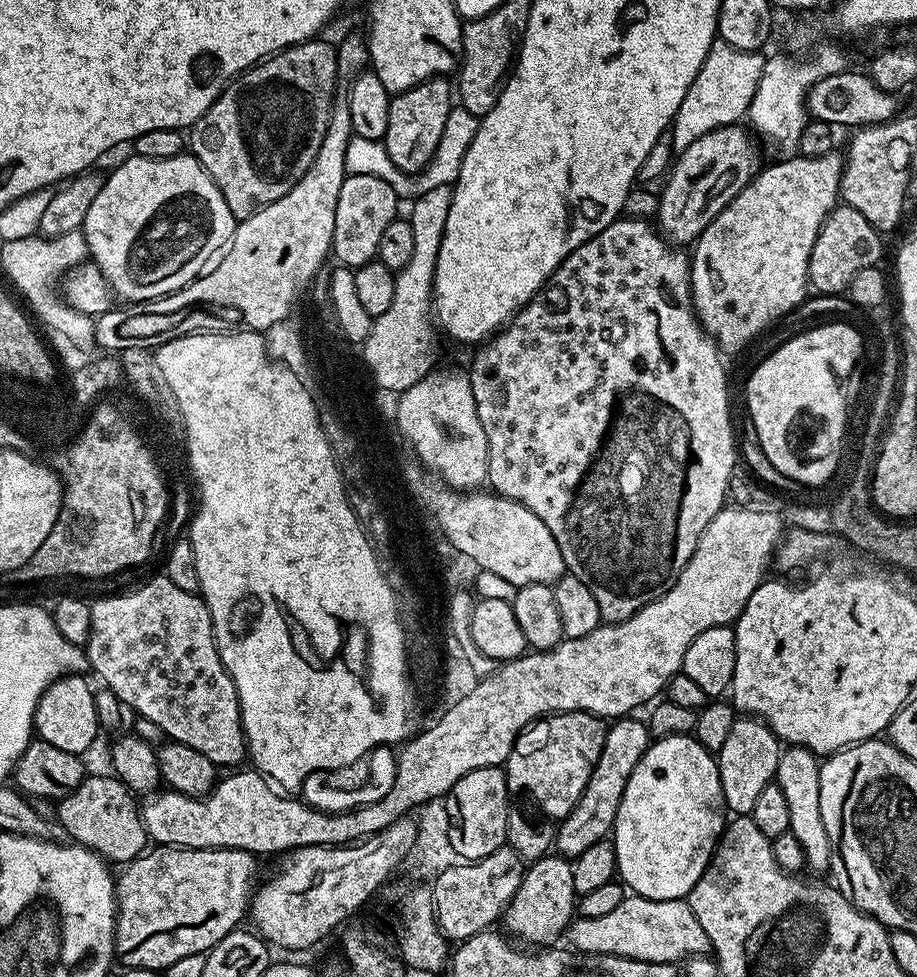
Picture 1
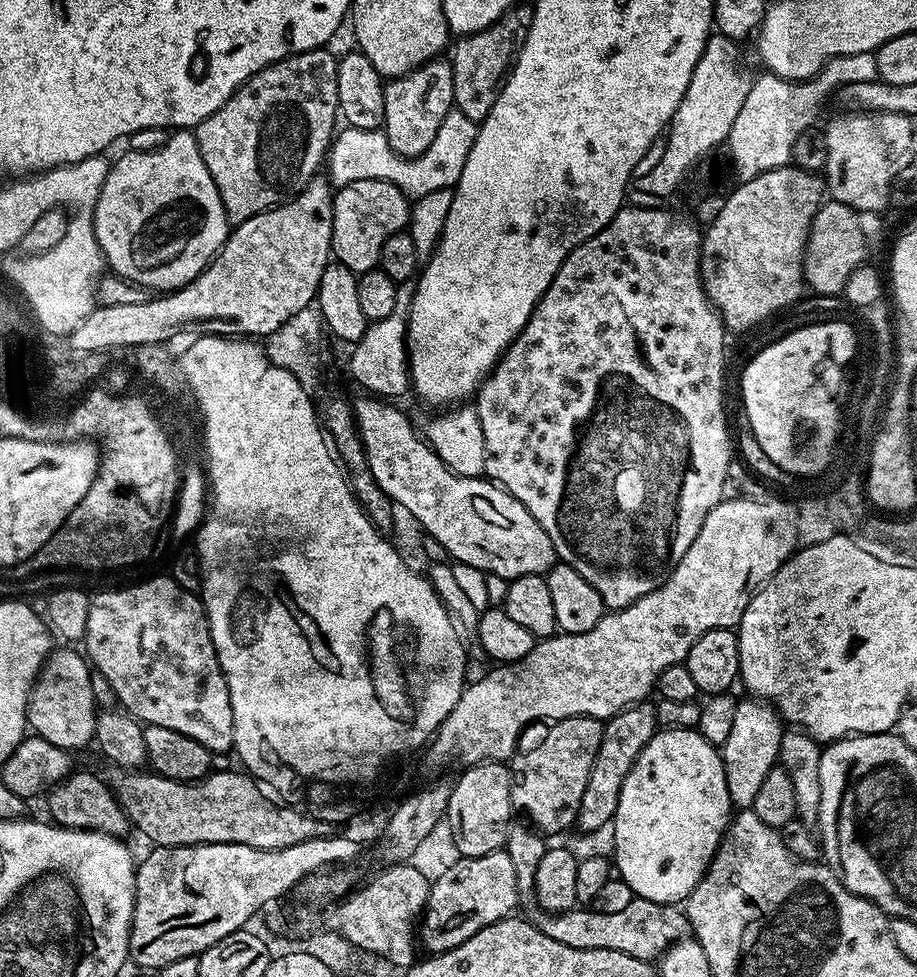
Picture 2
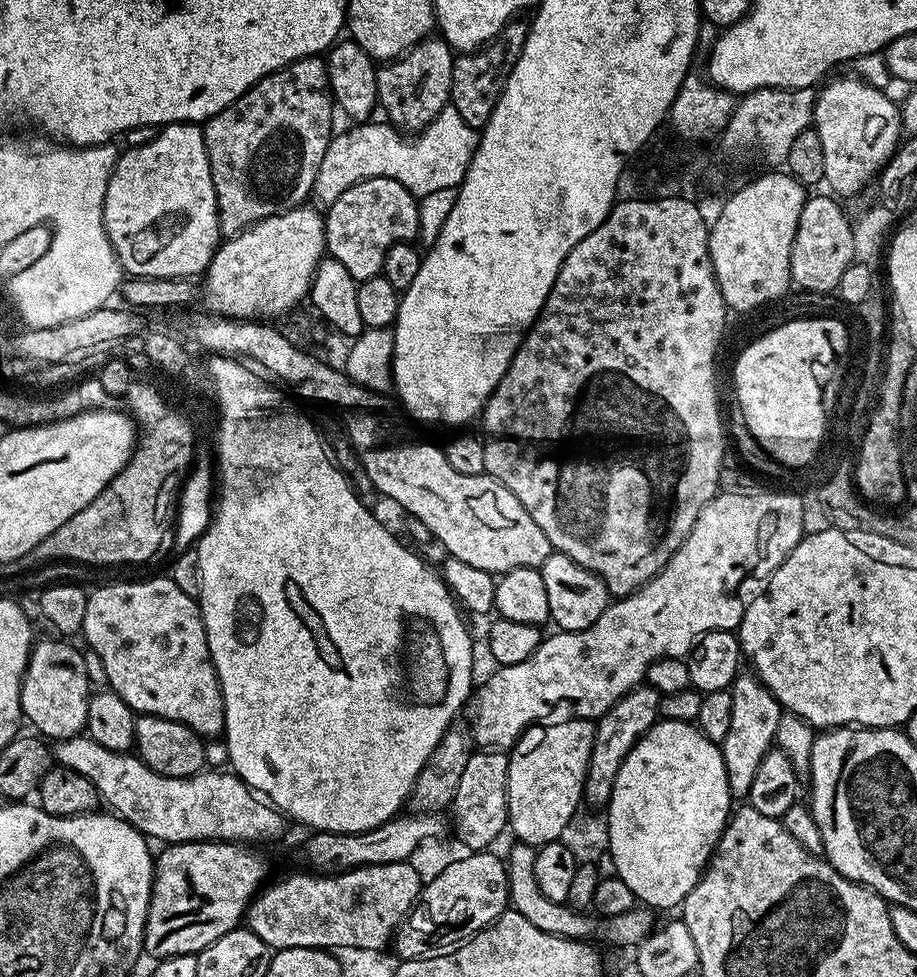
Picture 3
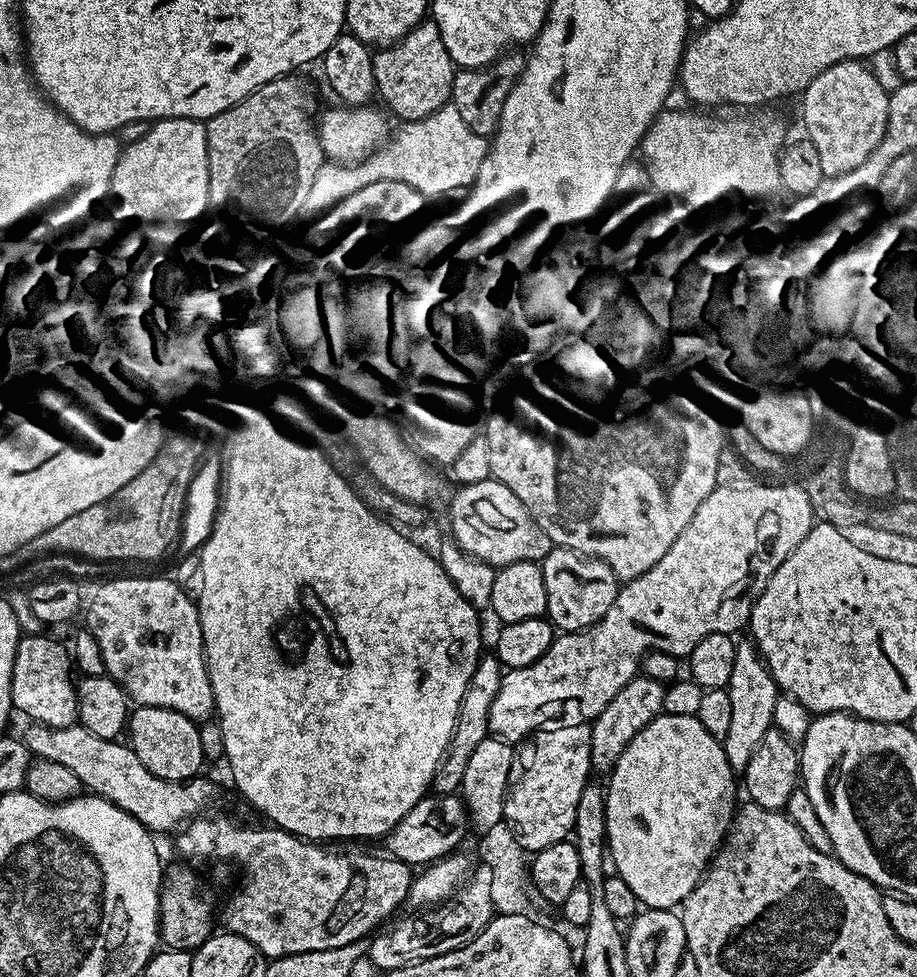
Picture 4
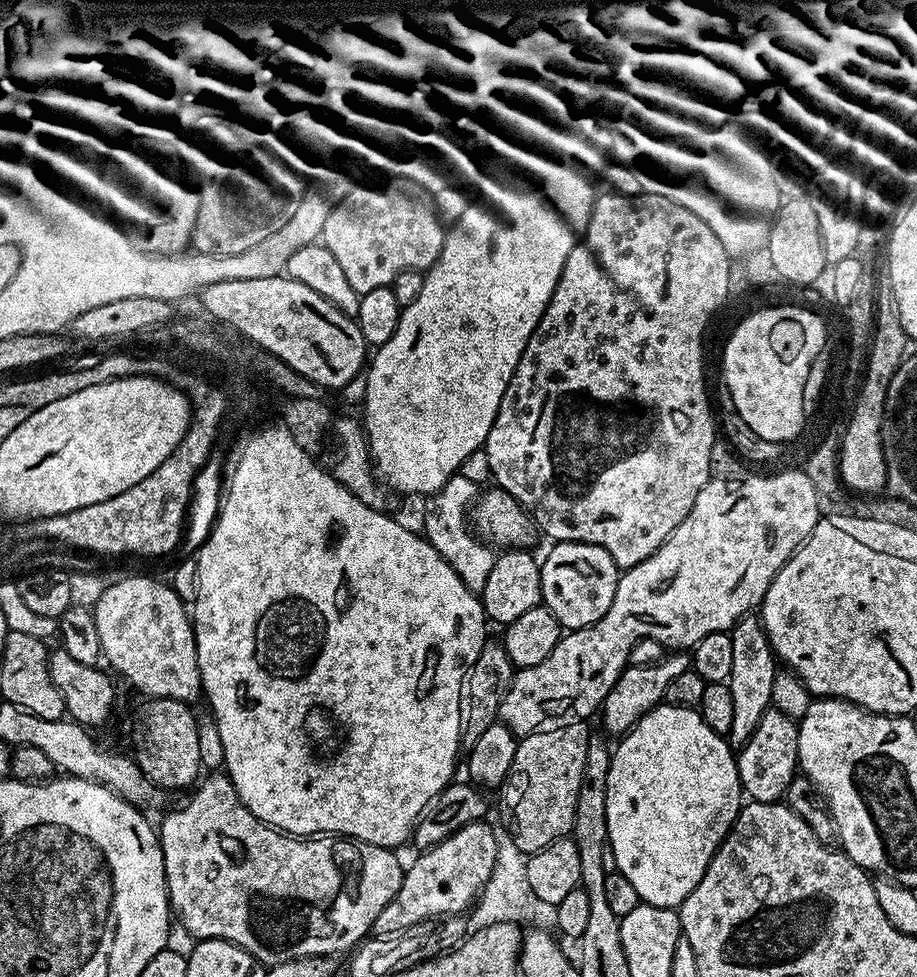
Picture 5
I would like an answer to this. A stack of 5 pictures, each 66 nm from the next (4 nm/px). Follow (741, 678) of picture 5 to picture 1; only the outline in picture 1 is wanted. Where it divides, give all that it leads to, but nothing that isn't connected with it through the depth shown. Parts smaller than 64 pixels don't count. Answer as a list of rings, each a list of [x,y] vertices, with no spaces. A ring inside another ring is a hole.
[[[737,718],[722,750],[715,753],[718,774],[722,782],[724,807],[736,816],[747,816],[754,810],[754,802],[762,790],[776,779],[778,758],[782,751],[781,740],[759,718]]]

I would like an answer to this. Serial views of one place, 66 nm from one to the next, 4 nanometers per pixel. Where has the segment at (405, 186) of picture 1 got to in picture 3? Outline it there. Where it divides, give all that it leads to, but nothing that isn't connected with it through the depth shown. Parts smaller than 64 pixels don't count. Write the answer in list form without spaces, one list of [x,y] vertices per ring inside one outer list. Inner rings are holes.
[[[451,104],[444,107],[435,116],[434,122],[419,134],[405,134],[388,122],[372,123],[360,122],[352,126],[356,128],[337,131],[328,141],[326,154],[322,154],[322,166],[318,166],[314,189],[315,199],[320,199],[321,205],[333,204],[343,192],[350,190],[350,186],[379,176],[402,182],[402,186],[406,186],[417,198],[444,188],[458,188],[473,160],[479,140],[477,129],[466,123]]]

